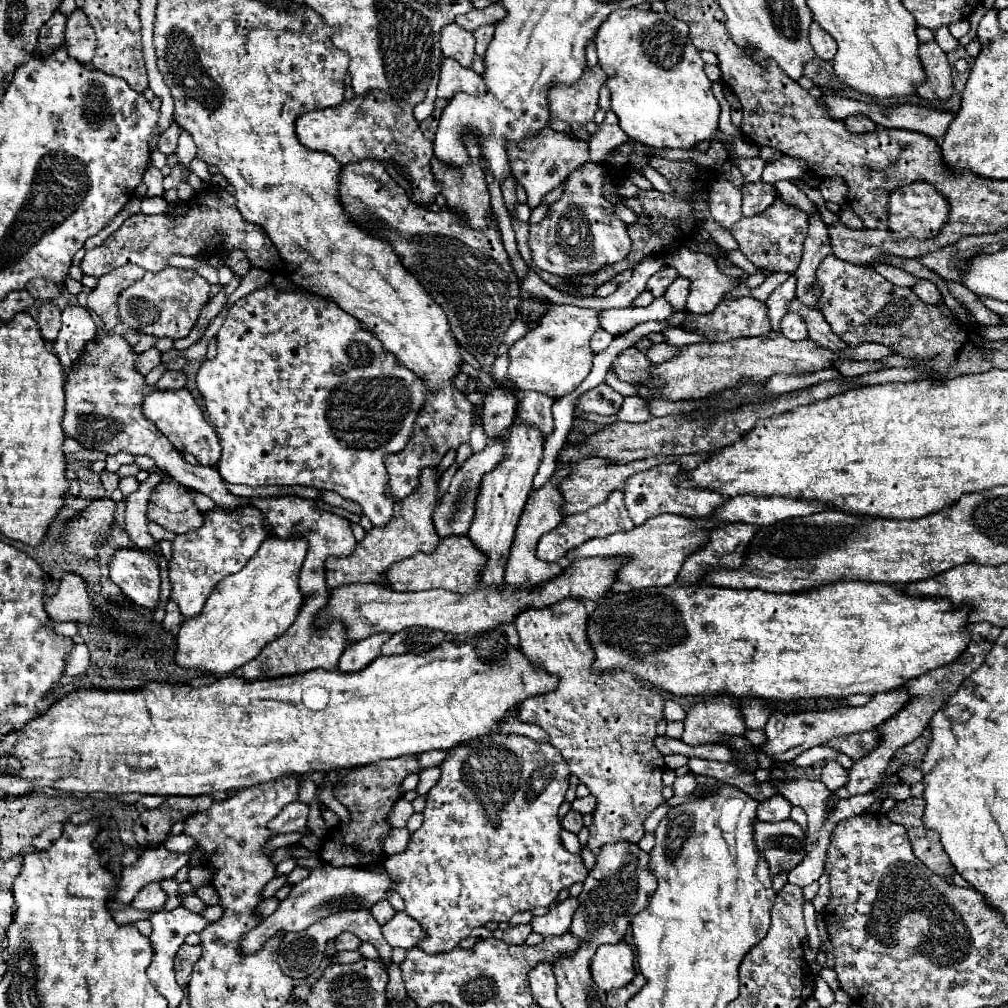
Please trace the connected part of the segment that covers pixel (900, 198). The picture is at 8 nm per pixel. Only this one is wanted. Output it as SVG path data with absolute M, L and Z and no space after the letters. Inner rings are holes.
M914 181L912 185L904 185L900 189L894 189L888 197L888 229L896 239L930 239L936 237L946 223L950 213L950 205L944 199L944 195L926 181Z

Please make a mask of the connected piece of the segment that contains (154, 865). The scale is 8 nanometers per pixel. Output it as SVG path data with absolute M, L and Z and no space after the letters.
M150 847L150 849L144 849L142 857L132 865L132 867L126 867L120 875L120 881L118 881L118 889L116 889L116 895L114 895L114 907L118 905L128 905L132 903L134 895L148 883L160 883L162 879L168 879L168 877L174 877L174 873L178 869L182 869L184 865L190 863L190 853L172 853L168 851L166 847Z

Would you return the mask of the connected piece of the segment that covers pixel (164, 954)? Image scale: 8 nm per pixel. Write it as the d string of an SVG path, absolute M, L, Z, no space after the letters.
M178 907L174 911L154 913L152 919L150 919L150 923L152 923L154 931L152 931L152 935L148 939L150 939L150 945L154 949L154 957L152 957L152 963L148 967L148 977L158 987L158 991L166 997L168 1005L170 1007L178 1007L180 1001L182 1001L182 997L184 997L184 991L182 991L182 987L174 979L174 957L176 957L176 951L180 949L180 945L184 943L184 937L188 933L202 933L202 929L206 929L206 925L210 921L204 919L198 913L192 913L192 911L184 909L184 907Z

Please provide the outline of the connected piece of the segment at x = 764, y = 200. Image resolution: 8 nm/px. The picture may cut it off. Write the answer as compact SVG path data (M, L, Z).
M744 183L742 185L742 215L752 217L770 207L776 199L776 189L772 183Z

